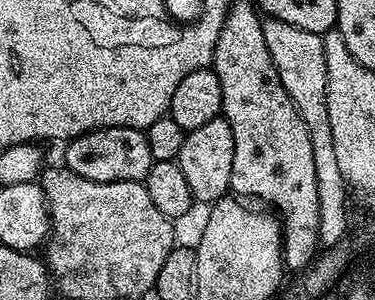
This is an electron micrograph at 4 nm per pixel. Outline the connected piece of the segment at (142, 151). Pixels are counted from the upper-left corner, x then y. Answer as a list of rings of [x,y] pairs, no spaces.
[[[101,127],[69,140],[65,144],[66,159],[64,166],[80,177],[88,177],[92,181],[132,181],[145,180],[148,169],[154,163],[152,149],[148,149],[145,131],[137,131],[131,127]]]

